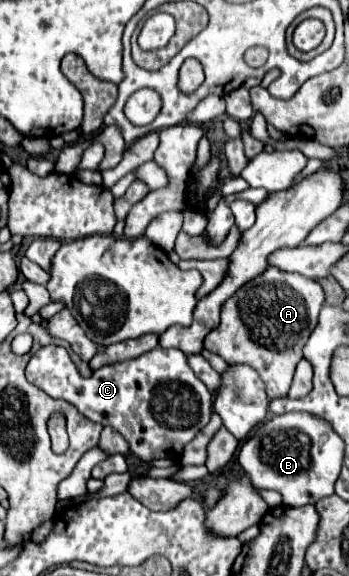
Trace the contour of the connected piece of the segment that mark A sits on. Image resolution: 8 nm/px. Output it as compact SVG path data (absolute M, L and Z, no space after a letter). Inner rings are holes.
M267 267L223 303L221 323L205 337L205 349L217 353L229 365L251 365L265 381L269 399L285 397L295 367L303 359L303 345L317 325L323 299L325 295L317 281Z

